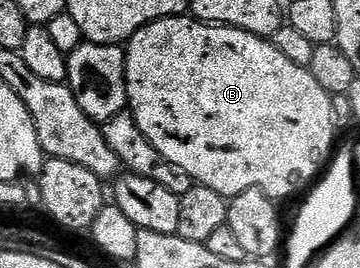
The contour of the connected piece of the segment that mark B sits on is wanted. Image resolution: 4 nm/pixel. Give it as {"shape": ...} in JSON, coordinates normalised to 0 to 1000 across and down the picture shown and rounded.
{"shape":[[[536,60],[458,63],[450,78],[425,78],[403,93],[378,131],[364,138],[350,187],[350,373],[356,418],[378,444],[378,474],[400,489],[411,534],[433,556],[469,616],[506,634],[525,653],[531,679],[547,683],[558,701],[586,705],[608,720],[614,735],[647,743],[664,735],[692,705],[731,705],[731,713],[764,743],[806,735],[847,709],[864,683],[886,672],[889,649],[908,627],[928,541],[928,362],[878,310],[878,295],[861,276],[858,254],[803,228],[747,149],[706,138],[681,123],[675,108],[636,108],[628,93],[564,93],[558,78],[539,75]]]}

